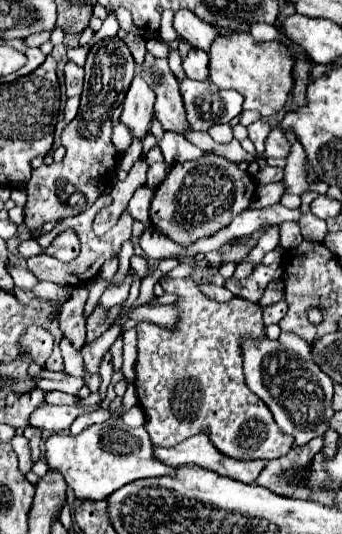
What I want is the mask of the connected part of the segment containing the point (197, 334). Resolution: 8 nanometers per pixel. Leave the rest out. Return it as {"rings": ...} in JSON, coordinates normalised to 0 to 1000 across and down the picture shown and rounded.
{"rings":[[[477,517],[465,521],[465,532],[482,547],[500,547],[500,551],[518,551],[523,554],[523,566],[512,566],[529,581],[529,607],[518,618],[477,618],[442,603],[406,603],[395,610],[401,618],[401,682],[395,682],[395,693],[401,693],[401,715],[395,715],[395,727],[401,727],[401,742],[406,742],[406,760],[424,768],[424,805],[436,809],[442,816],[442,828],[453,835],[512,835],[570,813],[605,813],[617,831],[658,854],[670,858],[687,858],[687,861],[798,861],[798,858],[822,858],[833,854],[851,835],[857,835],[857,820],[833,809],[816,805],[816,798],[804,794],[798,787],[798,775],[781,768],[781,760],[769,760],[769,753],[757,753],[757,745],[722,727],[716,719],[716,708],[711,708],[711,667],[699,663],[699,640],[711,633],[769,633],[775,629],[775,607],[769,607],[769,596],[763,596],[763,577],[740,566],[722,566],[722,562],[699,562],[699,558],[675,558],[670,566],[629,566],[629,562],[611,562],[599,558],[582,543],[576,543],[576,532],[558,524],[558,521],[500,521],[500,517]]]}

